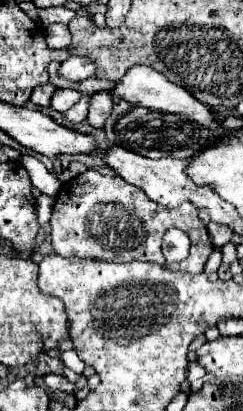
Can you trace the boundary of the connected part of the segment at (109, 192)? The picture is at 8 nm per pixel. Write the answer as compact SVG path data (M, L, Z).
M86 171L60 187L50 217L50 241L54 253L62 257L124 263L138 259L166 265L166 259L162 255L162 237L170 227L182 229L192 243L190 255L180 263L172 263L170 269L202 273L208 255L214 251L214 245L210 241L206 225L198 217L198 209L192 207L192 203L182 203L176 209L164 209L152 203L144 191L130 187L120 177Z

